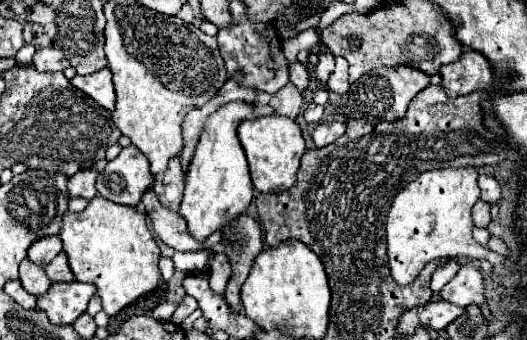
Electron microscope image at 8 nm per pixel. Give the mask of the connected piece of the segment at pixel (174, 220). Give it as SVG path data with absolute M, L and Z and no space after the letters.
M151 189L143 195L141 209L145 209L147 215L151 217L153 229L159 235L159 239L163 243L167 243L169 247L173 247L175 251L201 251L201 249L209 249L213 243L219 243L219 239L221 239L221 233L215 231L205 241L197 241L189 233L185 219L177 211L171 211L167 207L163 207L159 203L157 195Z

